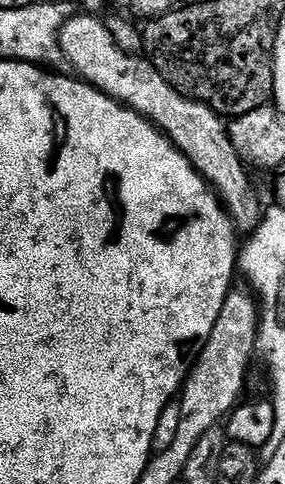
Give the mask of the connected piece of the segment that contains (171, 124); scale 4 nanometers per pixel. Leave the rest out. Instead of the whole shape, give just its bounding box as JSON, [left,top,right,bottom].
[58,16,264,235]

